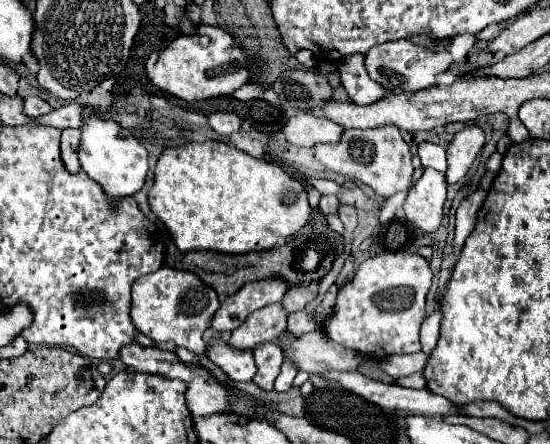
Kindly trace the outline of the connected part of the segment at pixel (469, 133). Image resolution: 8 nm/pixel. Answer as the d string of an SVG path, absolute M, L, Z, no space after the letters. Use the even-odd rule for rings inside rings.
M469 123L463 131L455 133L453 141L447 147L447 163L449 169L445 173L449 183L457 183L469 171L477 153L485 143L485 131L477 123Z

